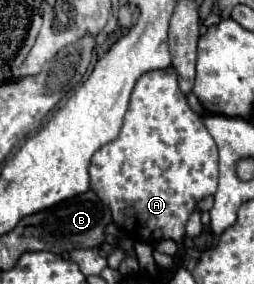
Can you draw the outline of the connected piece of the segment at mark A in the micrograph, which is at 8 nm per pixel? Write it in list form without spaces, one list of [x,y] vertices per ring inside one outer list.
[[[174,69],[144,73],[130,95],[130,105],[124,117],[120,135],[100,147],[90,163],[90,189],[110,207],[114,223],[132,239],[144,243],[158,243],[162,239],[180,241],[184,227],[196,203],[208,195],[214,195],[218,183],[218,151],[212,143],[212,135],[204,127],[202,119],[188,107],[186,95],[178,87]]]

